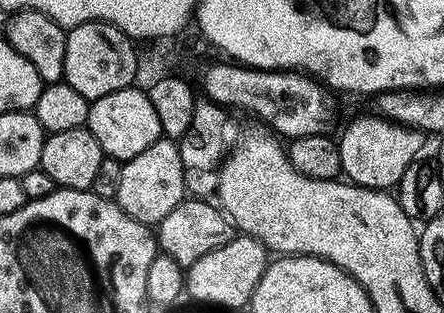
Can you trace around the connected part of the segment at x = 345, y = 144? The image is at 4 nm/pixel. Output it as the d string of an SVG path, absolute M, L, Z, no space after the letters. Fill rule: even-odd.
M368 114L355 120L342 135L339 135L341 170L344 178L359 187L396 188L404 170L422 154L422 132L413 131L410 127L401 127L398 123L390 123L388 119L382 119L376 114Z

